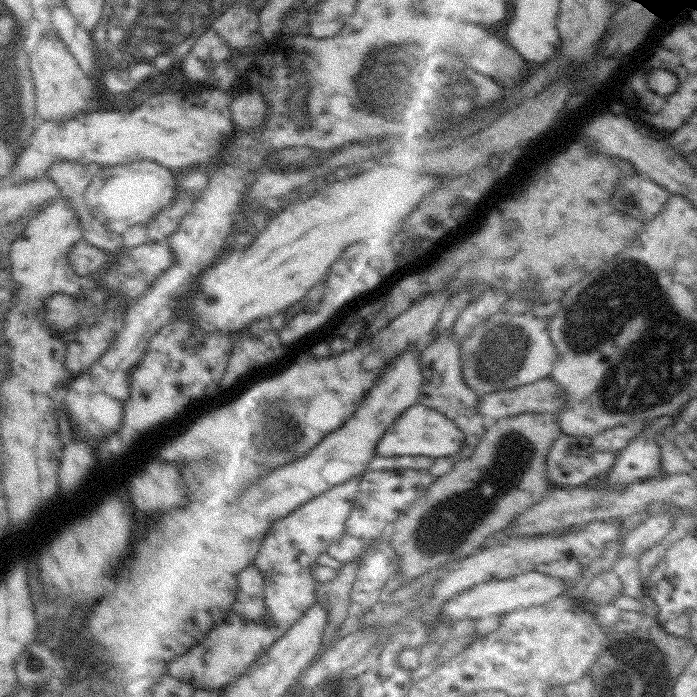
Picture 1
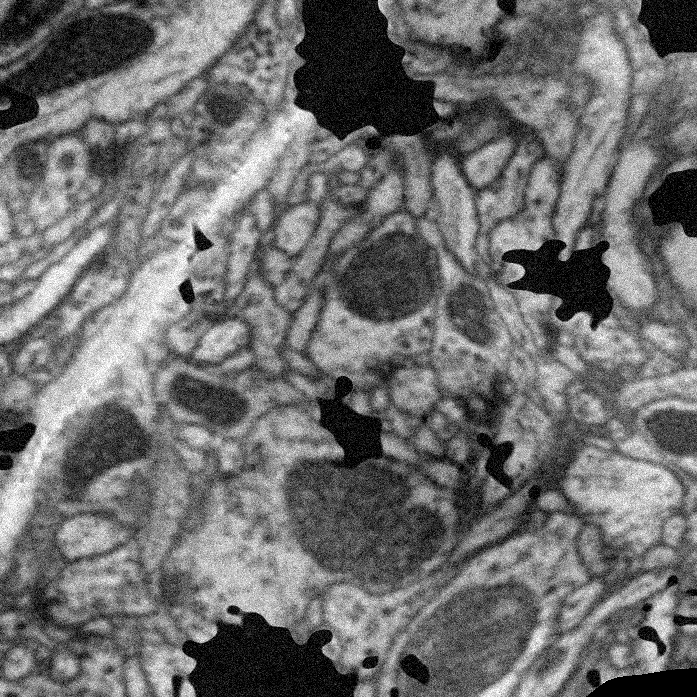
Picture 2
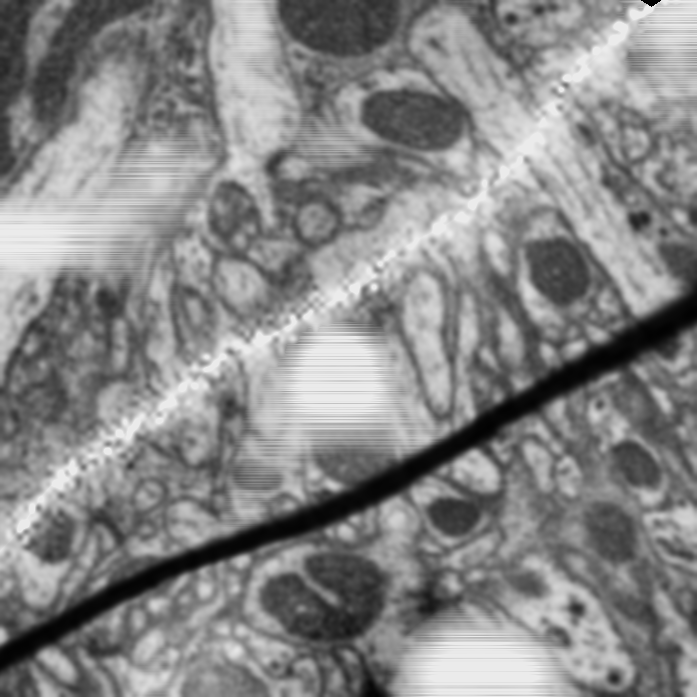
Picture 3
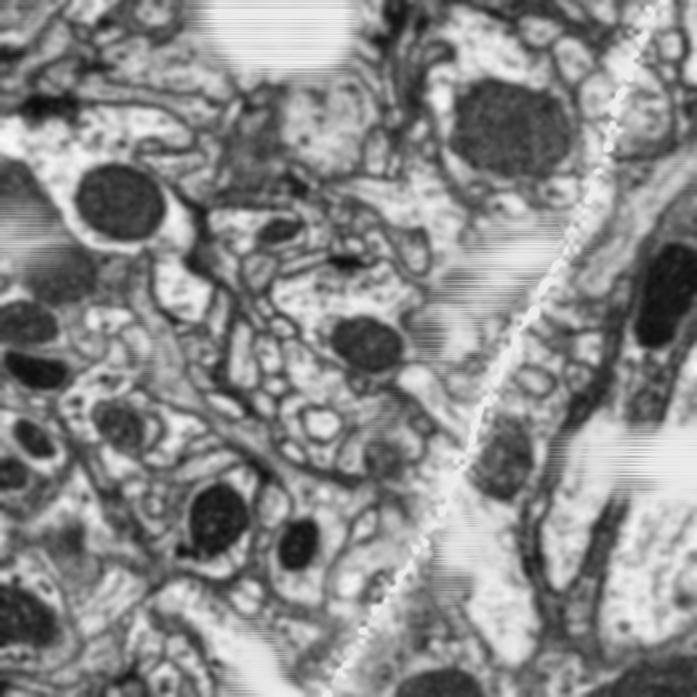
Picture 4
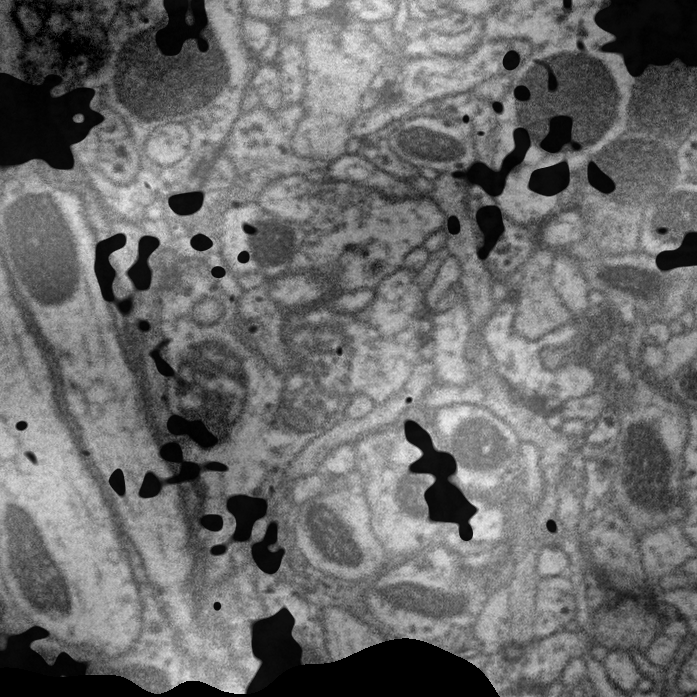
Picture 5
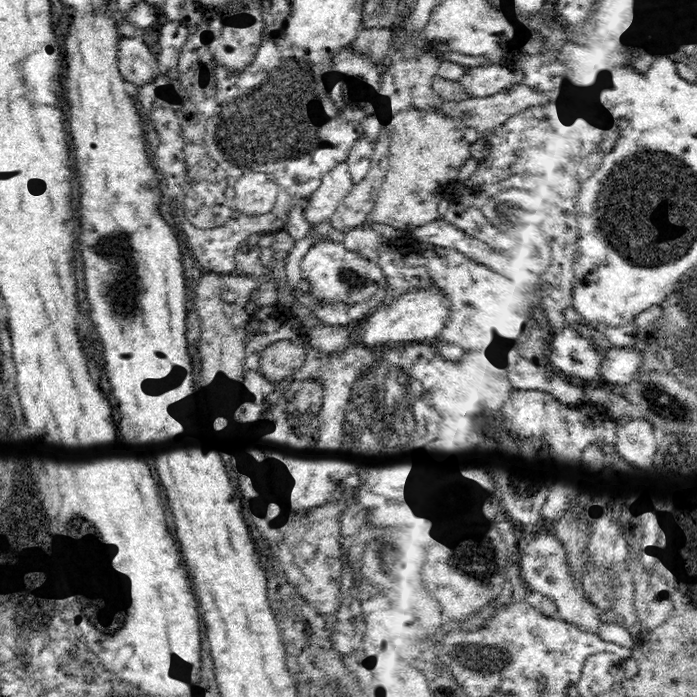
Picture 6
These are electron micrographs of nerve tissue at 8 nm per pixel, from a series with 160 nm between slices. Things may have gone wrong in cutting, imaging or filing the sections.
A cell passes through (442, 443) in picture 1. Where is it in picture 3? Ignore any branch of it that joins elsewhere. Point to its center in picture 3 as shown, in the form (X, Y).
(474, 469)

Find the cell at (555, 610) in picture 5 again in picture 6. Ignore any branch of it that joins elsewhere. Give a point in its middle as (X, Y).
(605, 670)

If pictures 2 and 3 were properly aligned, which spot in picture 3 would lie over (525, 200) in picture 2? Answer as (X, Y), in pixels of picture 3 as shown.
(176, 291)

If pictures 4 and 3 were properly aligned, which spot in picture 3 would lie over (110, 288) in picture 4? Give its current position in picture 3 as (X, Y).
(558, 503)

